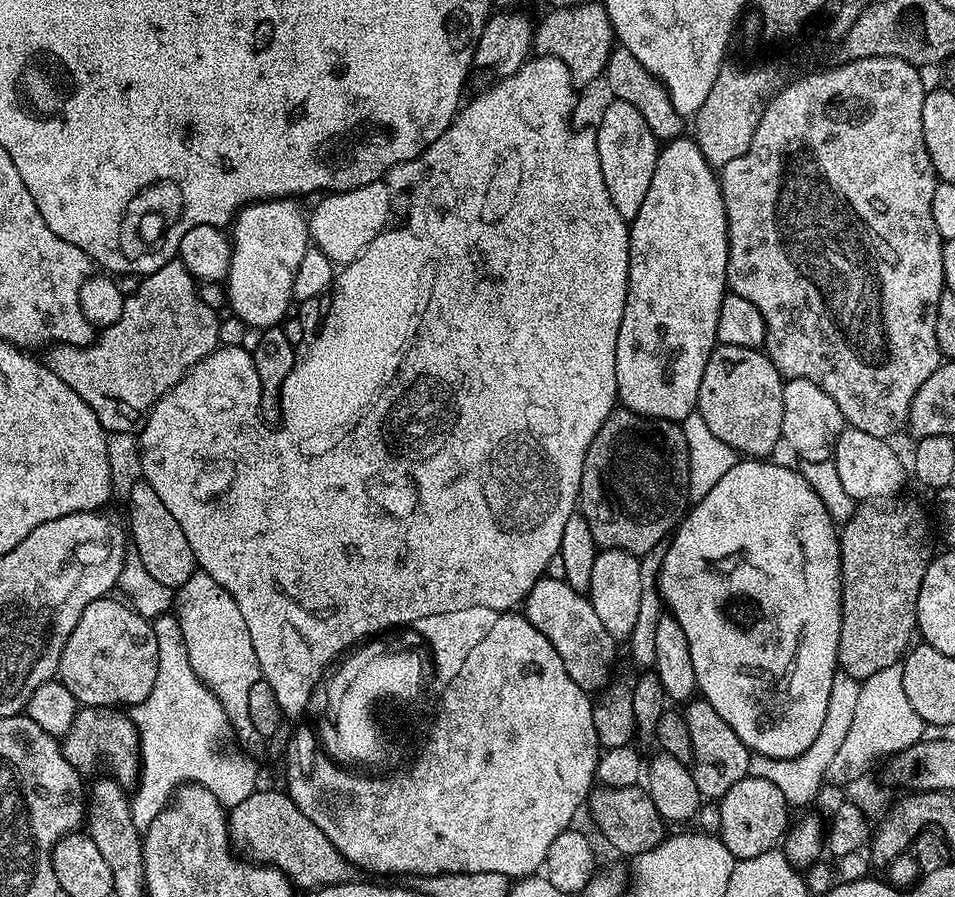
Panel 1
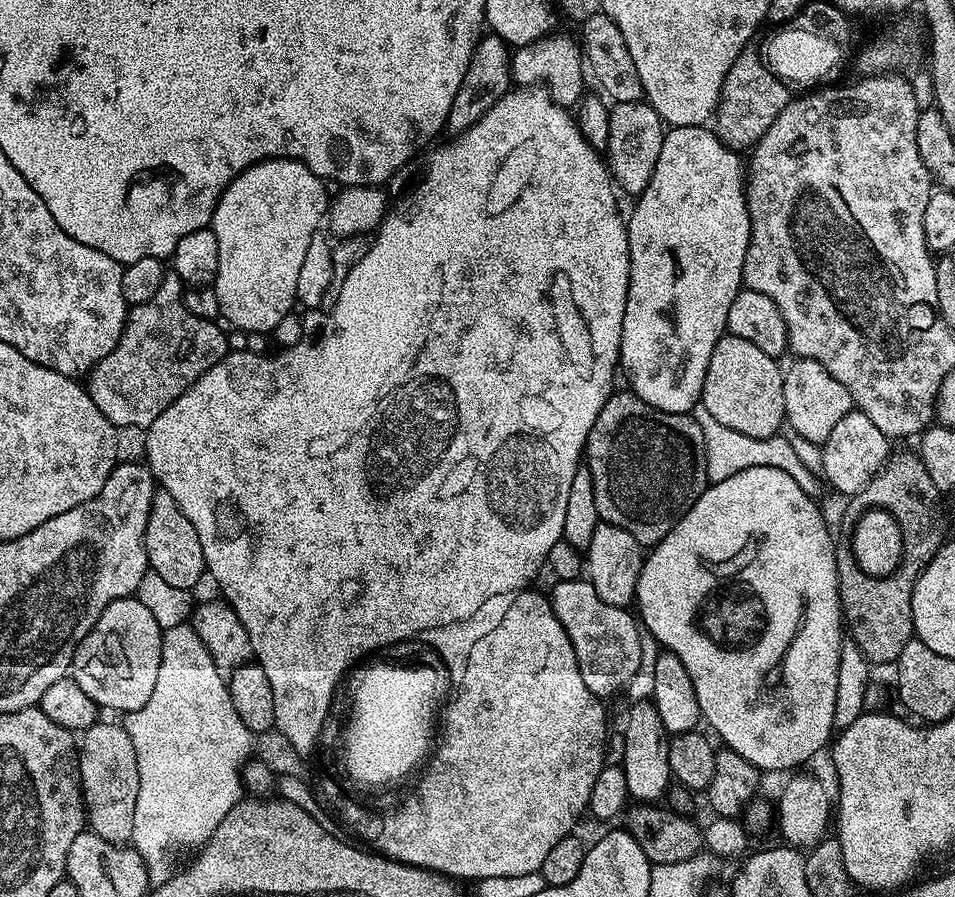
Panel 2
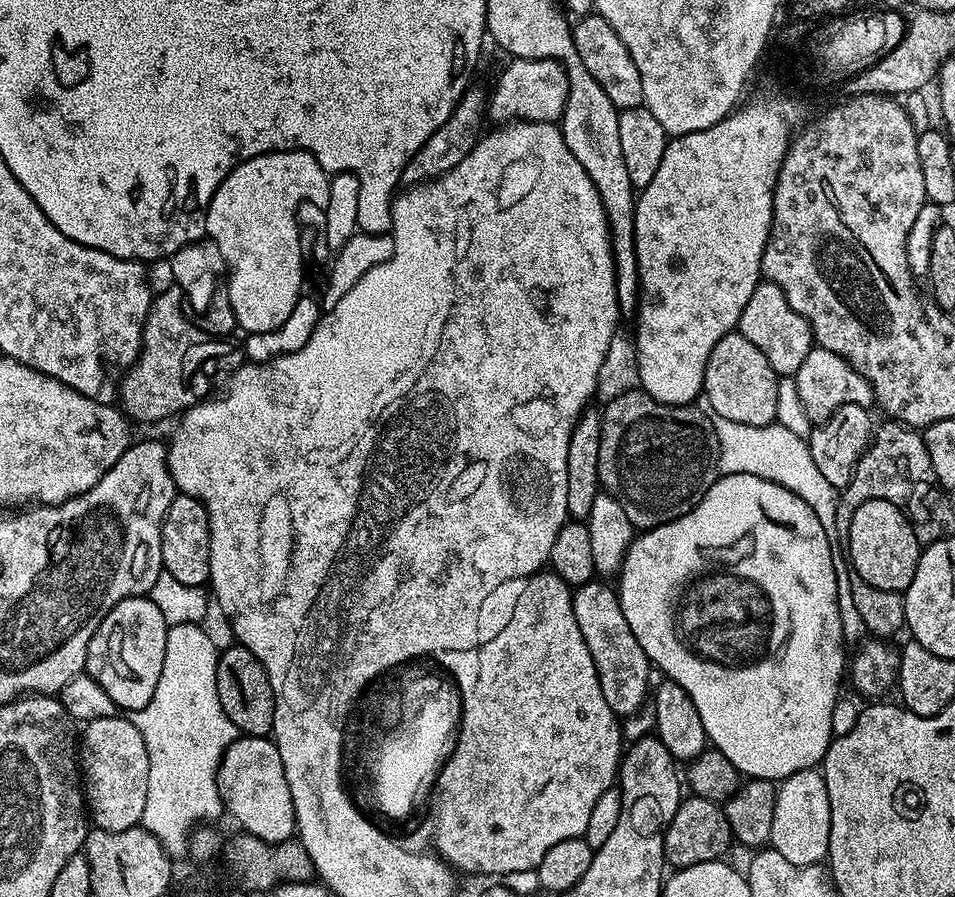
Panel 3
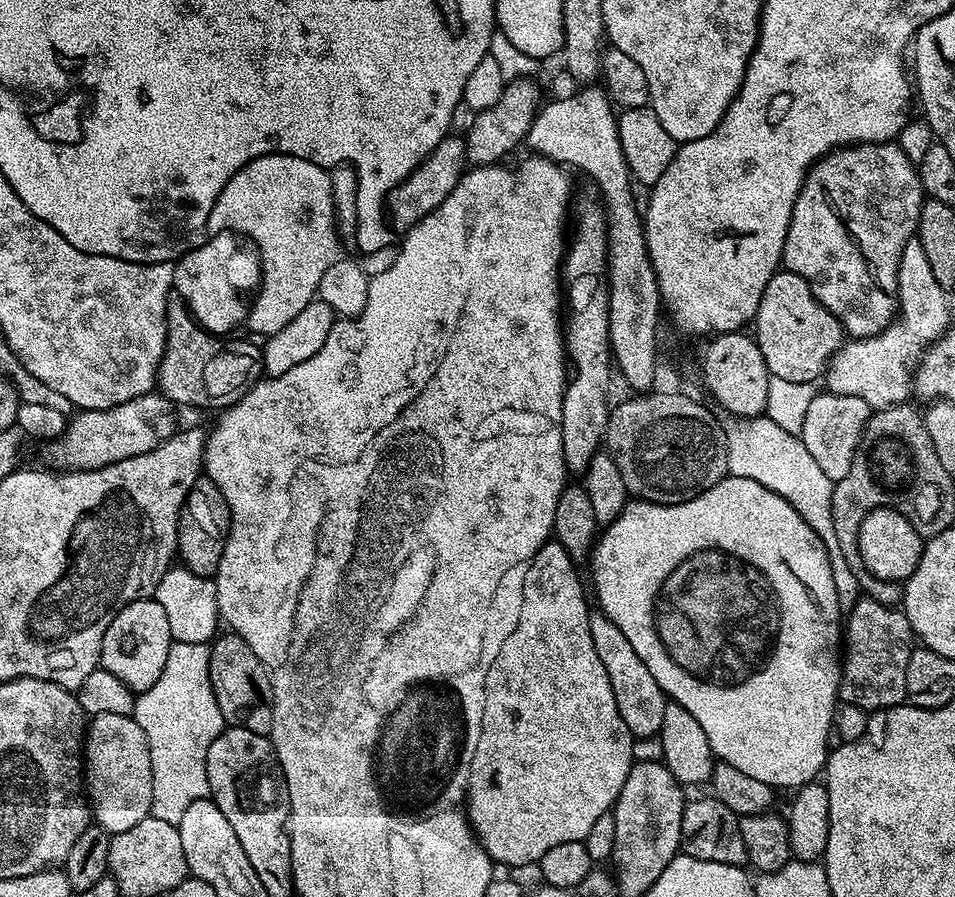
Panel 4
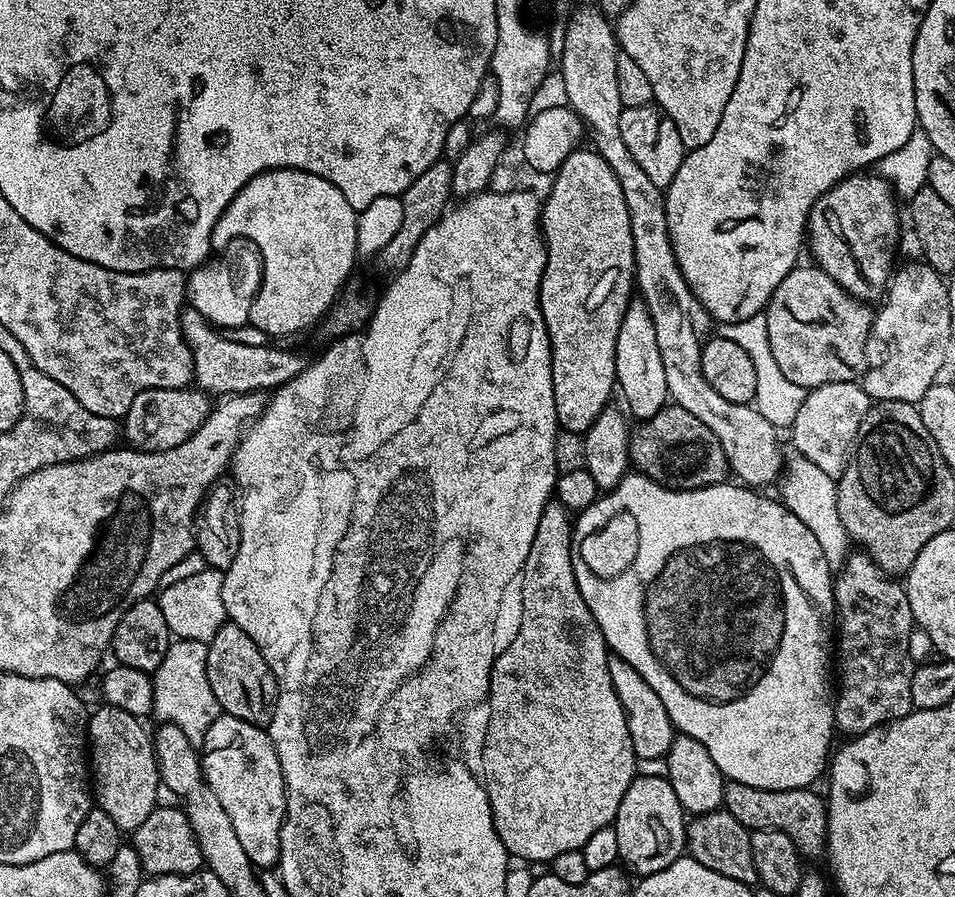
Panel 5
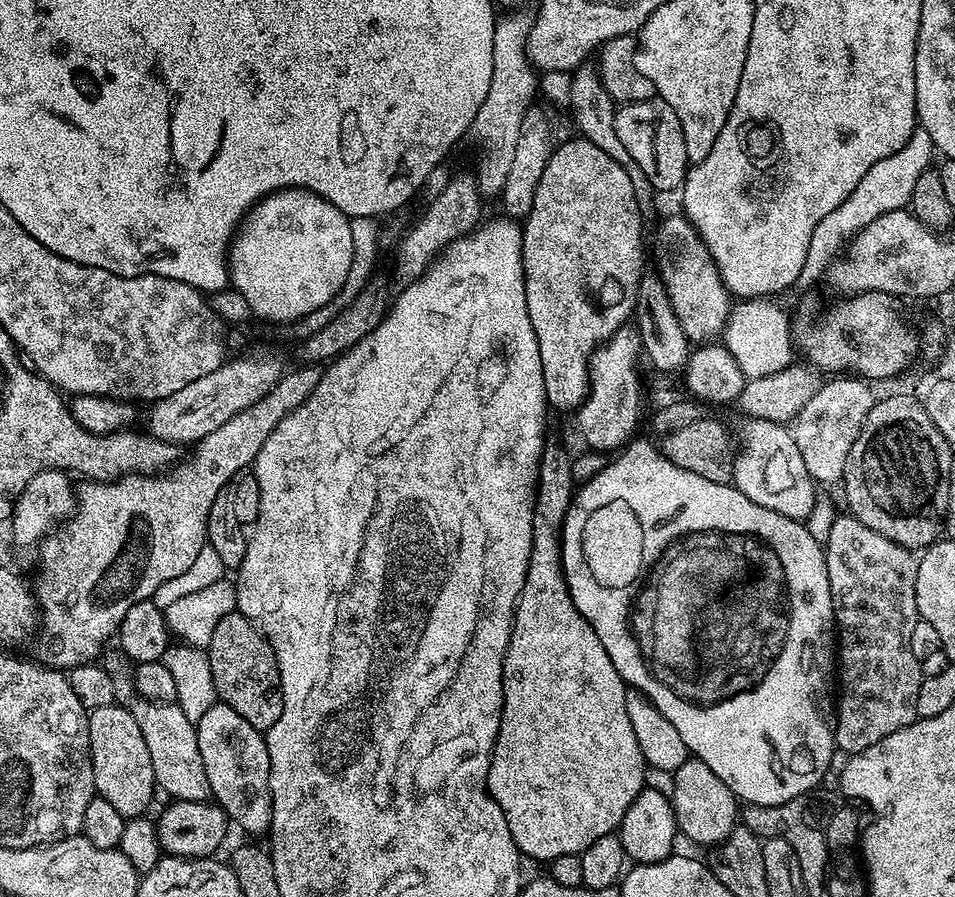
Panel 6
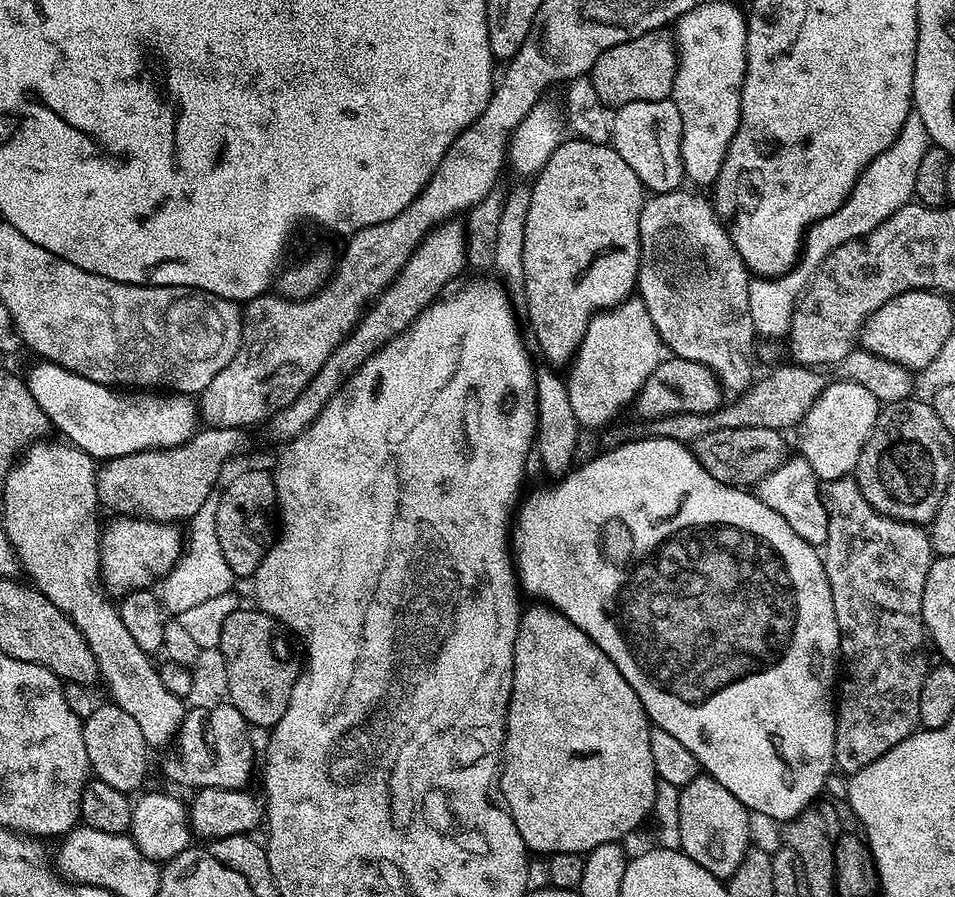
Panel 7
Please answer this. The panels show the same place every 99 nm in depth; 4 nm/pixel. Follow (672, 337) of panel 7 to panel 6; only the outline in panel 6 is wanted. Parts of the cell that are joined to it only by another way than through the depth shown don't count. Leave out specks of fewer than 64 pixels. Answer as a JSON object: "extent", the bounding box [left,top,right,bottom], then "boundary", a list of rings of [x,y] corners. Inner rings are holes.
{"extent":[650,214,734,342],"boundary":[[[683,214],[668,216],[650,236],[650,260],[656,263],[655,275],[666,286],[674,314],[682,322],[682,330],[692,342],[712,342],[723,333],[734,305],[728,287],[722,282],[718,266],[708,247],[697,234],[696,227]]]}

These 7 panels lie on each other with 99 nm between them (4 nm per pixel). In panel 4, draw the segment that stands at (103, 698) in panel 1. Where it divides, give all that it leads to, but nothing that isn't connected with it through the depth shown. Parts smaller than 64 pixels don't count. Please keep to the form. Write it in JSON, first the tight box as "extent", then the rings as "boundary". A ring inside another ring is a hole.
{"extent":[100,598,173,692],"boundary":[[[154,598],[135,600],[116,615],[110,626],[106,626],[100,651],[100,667],[114,674],[114,678],[122,678],[122,682],[126,682],[133,692],[145,692],[154,686],[154,682],[158,682],[158,678],[162,678],[166,654],[170,654],[173,642],[170,622],[166,622],[166,610],[162,610]]]}

